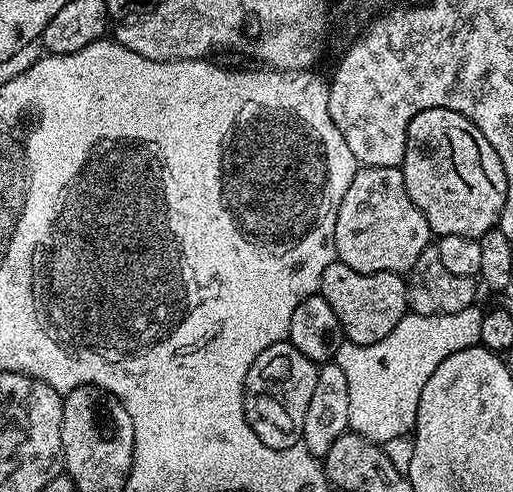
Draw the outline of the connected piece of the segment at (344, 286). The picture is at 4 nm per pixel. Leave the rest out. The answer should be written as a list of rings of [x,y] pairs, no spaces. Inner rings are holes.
[[[338,260],[331,262],[329,268],[325,268],[325,272],[321,276],[319,294],[327,301],[329,308],[333,308],[333,316],[337,316],[337,320],[341,324],[344,339],[362,346],[377,344],[377,340],[385,340],[385,336],[389,336],[389,332],[393,332],[393,328],[397,328],[399,321],[409,312],[407,283],[403,274],[390,274],[389,272],[366,274],[357,272]]]

